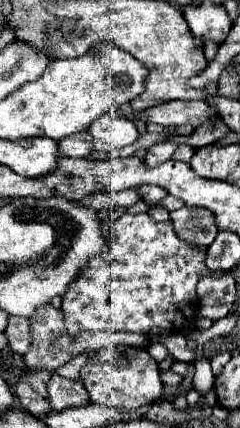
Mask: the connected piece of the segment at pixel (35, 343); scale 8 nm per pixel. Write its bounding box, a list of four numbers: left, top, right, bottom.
[24,305,150,373]

